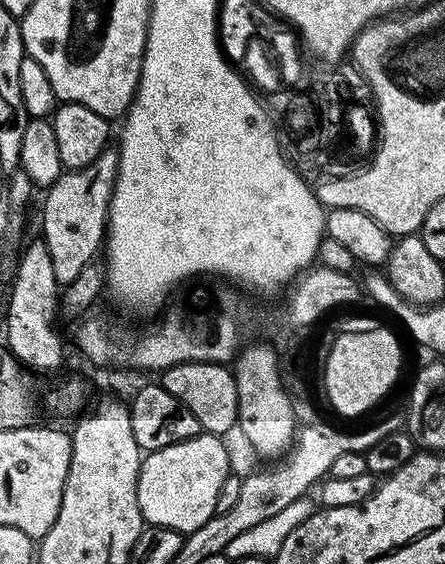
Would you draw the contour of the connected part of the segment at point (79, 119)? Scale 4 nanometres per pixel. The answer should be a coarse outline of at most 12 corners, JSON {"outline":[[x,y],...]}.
{"outline":[[22,60],[29,119],[50,121],[65,171],[109,149],[109,119],[82,104],[58,105],[42,64]]}

